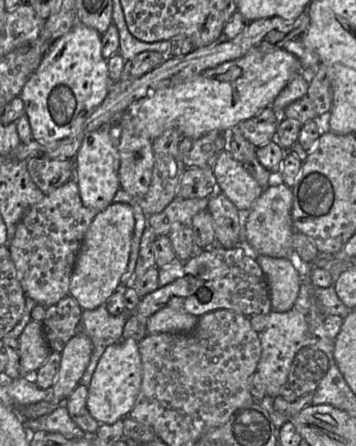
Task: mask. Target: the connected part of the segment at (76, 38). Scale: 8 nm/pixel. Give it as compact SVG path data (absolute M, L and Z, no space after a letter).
M77 21L66 34L50 46L38 68L27 80L20 98L24 102L25 114L35 141L49 144L76 135L87 117L107 96L111 81L107 60L102 55L101 37L102 35L97 30Z

